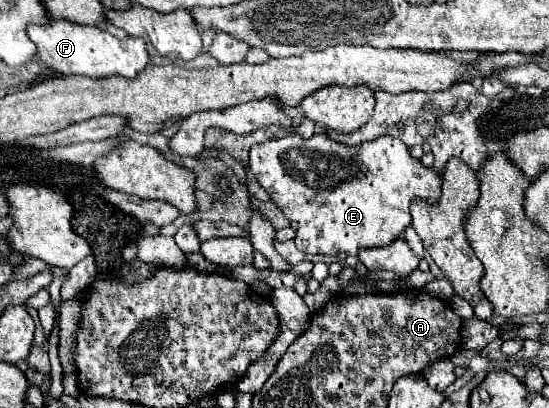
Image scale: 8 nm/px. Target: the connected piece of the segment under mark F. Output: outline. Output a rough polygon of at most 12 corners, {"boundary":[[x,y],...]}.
{"boundary":[[54,19],[28,27],[62,75],[134,79],[152,65],[144,39]]}

